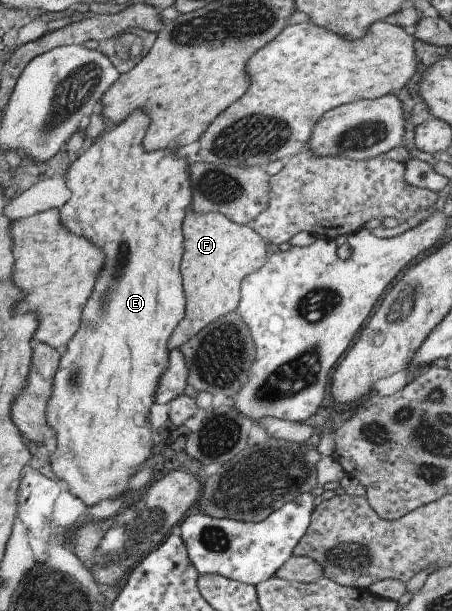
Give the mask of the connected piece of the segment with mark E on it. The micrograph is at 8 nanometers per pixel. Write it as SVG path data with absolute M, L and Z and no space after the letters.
M136 109L136 112L132 112L124 122L107 129L106 134L102 134L68 168L66 186L68 186L71 196L68 202L59 209L60 222L68 232L72 232L72 234L76 234L80 238L86 238L92 244L98 244L106 252L104 270L102 270L102 274L98 278L98 284L96 284L90 300L86 302L86 308L84 308L84 314L82 314L82 318L84 318L82 328L70 340L68 350L66 352L61 351L58 372L54 376L52 394L50 394L50 400L48 400L46 408L47 423L50 428L54 428L57 441L56 451L47 454L47 461L50 462L54 475L59 480L62 480L61 483L68 485L68 492L72 496L76 496L76 498L82 498L86 506L98 504L104 498L118 498L128 488L128 478L132 476L132 472L130 472L132 466L142 464L150 456L152 434L150 434L150 424L148 424L146 416L150 412L150 406L154 404L154 390L158 386L158 378L160 378L162 370L166 368L166 362L170 366L168 348L166 348L168 338L174 332L174 328L178 326L178 322L184 318L184 304L186 302L184 302L182 276L180 276L180 258L182 258L182 252L184 252L183 220L186 218L186 212L191 209L190 204L192 204L193 199L190 171L188 170L189 164L186 158L180 158L180 156L158 156L158 152L146 152L142 148L142 136L145 136L149 124L150 118L148 118L148 114Z

